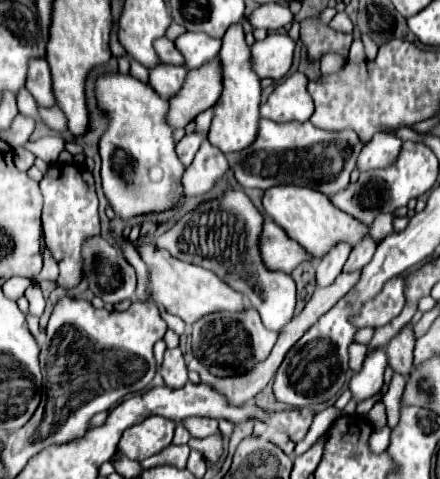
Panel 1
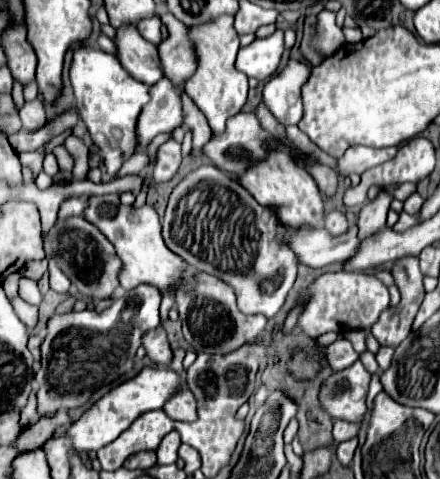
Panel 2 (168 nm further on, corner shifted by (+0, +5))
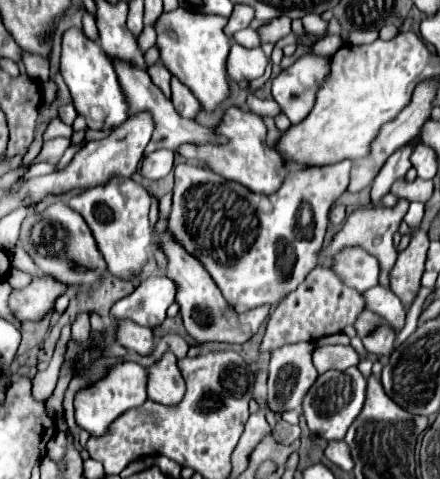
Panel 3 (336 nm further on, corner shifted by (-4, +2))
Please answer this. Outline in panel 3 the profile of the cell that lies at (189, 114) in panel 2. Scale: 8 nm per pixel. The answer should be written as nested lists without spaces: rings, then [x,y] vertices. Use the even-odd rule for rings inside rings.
[[[174,76],[170,80],[170,86],[172,86],[172,102],[174,102],[174,108],[178,110],[178,114],[182,114],[184,118],[194,118],[196,112],[200,110],[200,102],[192,94],[192,90],[186,84],[178,82],[178,78],[174,78]]]

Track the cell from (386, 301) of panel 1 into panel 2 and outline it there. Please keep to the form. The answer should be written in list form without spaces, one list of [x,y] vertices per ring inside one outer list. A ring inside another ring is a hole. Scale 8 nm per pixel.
[[[344,271],[324,273],[302,293],[302,297],[306,295],[310,295],[310,299],[298,323],[308,337],[334,331],[334,321],[340,331],[368,329],[372,327],[372,323],[378,321],[378,315],[386,311],[386,307],[390,307],[388,287],[372,273],[344,273]]]

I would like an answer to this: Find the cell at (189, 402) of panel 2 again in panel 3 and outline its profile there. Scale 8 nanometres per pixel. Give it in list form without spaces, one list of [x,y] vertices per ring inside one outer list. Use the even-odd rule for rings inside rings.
[[[166,352],[162,360],[146,368],[146,374],[150,374],[150,382],[146,384],[146,392],[150,400],[158,404],[178,404],[184,396],[184,380],[176,366],[176,356],[172,352]]]

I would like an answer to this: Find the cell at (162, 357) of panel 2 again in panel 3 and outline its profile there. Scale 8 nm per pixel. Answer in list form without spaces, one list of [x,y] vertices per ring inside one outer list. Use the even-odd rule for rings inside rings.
[[[118,322],[116,342],[122,344],[126,350],[134,350],[138,354],[150,354],[154,348],[152,330],[138,326],[136,322]]]

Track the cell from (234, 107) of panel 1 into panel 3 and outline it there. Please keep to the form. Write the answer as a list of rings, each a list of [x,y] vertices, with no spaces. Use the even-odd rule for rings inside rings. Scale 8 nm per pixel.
[[[184,8],[162,12],[154,22],[160,60],[166,62],[166,68],[192,90],[192,94],[206,110],[214,110],[222,100],[228,98],[226,58],[230,52],[230,38],[224,34],[226,22],[228,18],[212,14],[194,14]]]

